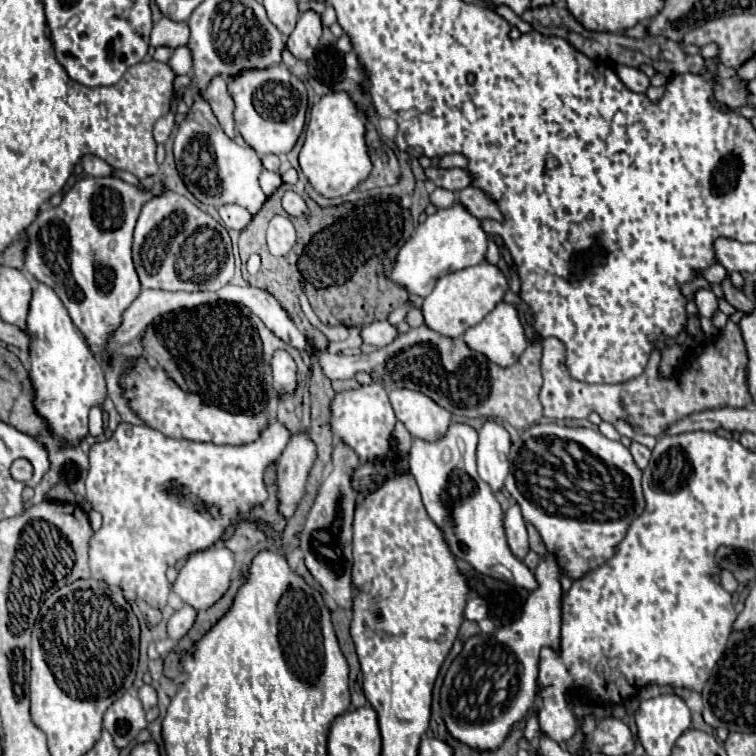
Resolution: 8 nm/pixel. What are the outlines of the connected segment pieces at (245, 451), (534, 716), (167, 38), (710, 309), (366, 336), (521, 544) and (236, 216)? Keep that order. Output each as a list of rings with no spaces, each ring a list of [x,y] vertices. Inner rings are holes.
[[[276,420],[266,428],[264,436],[244,446],[216,446],[176,440],[148,426],[132,426],[122,422],[114,430],[112,438],[96,442],[90,448],[86,498],[92,508],[102,514],[102,526],[92,534],[88,550],[92,578],[120,586],[122,590],[132,590],[152,608],[162,610],[170,594],[166,570],[180,558],[212,546],[224,536],[226,528],[234,524],[236,514],[248,514],[256,502],[264,502],[268,498],[262,474],[280,458],[288,440],[290,432]],[[176,488],[182,490],[182,496],[176,494]]]
[[[532,712],[528,718],[526,718],[526,730],[524,730],[524,736],[526,740],[532,740],[540,734],[540,726],[538,726],[538,712]]]
[[[164,16],[160,22],[154,24],[150,44],[152,46],[172,46],[172,48],[178,48],[178,46],[188,44],[188,38],[190,38],[190,30],[188,30],[186,22],[174,22],[174,20]]]
[[[698,288],[694,292],[694,302],[696,302],[700,316],[706,316],[706,318],[710,318],[714,314],[714,310],[718,308],[716,296],[712,294],[712,290],[706,290],[706,288]]]
[[[388,320],[374,322],[366,328],[362,328],[362,340],[366,344],[374,344],[374,346],[388,346],[396,336],[398,336],[398,330]]]
[[[512,504],[506,510],[504,516],[506,534],[508,534],[508,546],[514,552],[516,558],[524,558],[528,554],[528,534],[526,534],[526,522],[522,518],[522,510],[518,504]]]
[[[222,206],[222,208],[218,208],[218,212],[220,212],[220,218],[226,228],[244,230],[246,224],[250,222],[250,214],[240,206]]]

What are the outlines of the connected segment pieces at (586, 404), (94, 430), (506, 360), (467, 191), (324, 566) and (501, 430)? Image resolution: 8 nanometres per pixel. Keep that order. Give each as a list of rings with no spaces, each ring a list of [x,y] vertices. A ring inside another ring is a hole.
[[[728,318],[720,334],[704,344],[702,352],[694,358],[688,358],[674,376],[664,378],[658,372],[660,350],[654,346],[646,370],[628,382],[622,384],[586,384],[570,378],[566,368],[566,346],[558,338],[544,340],[542,352],[542,376],[544,386],[540,390],[540,400],[544,406],[544,416],[554,420],[580,420],[588,418],[594,410],[606,422],[624,420],[632,426],[634,432],[650,434],[654,438],[664,436],[666,428],[690,414],[712,410],[712,408],[746,408],[752,404],[752,396],[746,386],[746,356],[744,340],[740,328]]]
[[[94,406],[92,410],[90,410],[90,434],[92,436],[98,436],[98,434],[102,434],[102,410],[98,408],[98,406]]]
[[[500,302],[484,320],[462,336],[466,344],[500,366],[512,366],[526,350],[526,334],[514,304]]]
[[[468,186],[464,190],[460,190],[460,202],[480,220],[497,220],[502,222],[503,216],[500,212],[496,202],[486,196],[486,192],[482,192],[480,188],[474,188],[474,186]]]
[[[336,442],[334,452],[332,452],[332,472],[330,476],[322,482],[318,496],[314,500],[314,506],[308,512],[304,530],[300,532],[300,550],[304,554],[306,566],[314,580],[324,588],[326,594],[334,598],[334,602],[350,610],[352,608],[352,584],[350,584],[350,574],[352,574],[352,518],[354,518],[354,506],[358,492],[354,492],[350,480],[356,468],[360,468],[364,462],[360,456],[346,444],[346,442]]]
[[[486,420],[484,426],[478,430],[478,474],[490,484],[494,492],[498,492],[504,486],[504,478],[508,476],[510,444],[512,442],[508,430],[494,420]]]

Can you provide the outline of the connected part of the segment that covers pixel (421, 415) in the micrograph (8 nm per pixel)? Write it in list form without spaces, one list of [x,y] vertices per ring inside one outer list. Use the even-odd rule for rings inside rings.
[[[408,388],[390,390],[390,402],[396,418],[414,438],[438,440],[450,424],[450,412],[440,408],[432,398]]]

